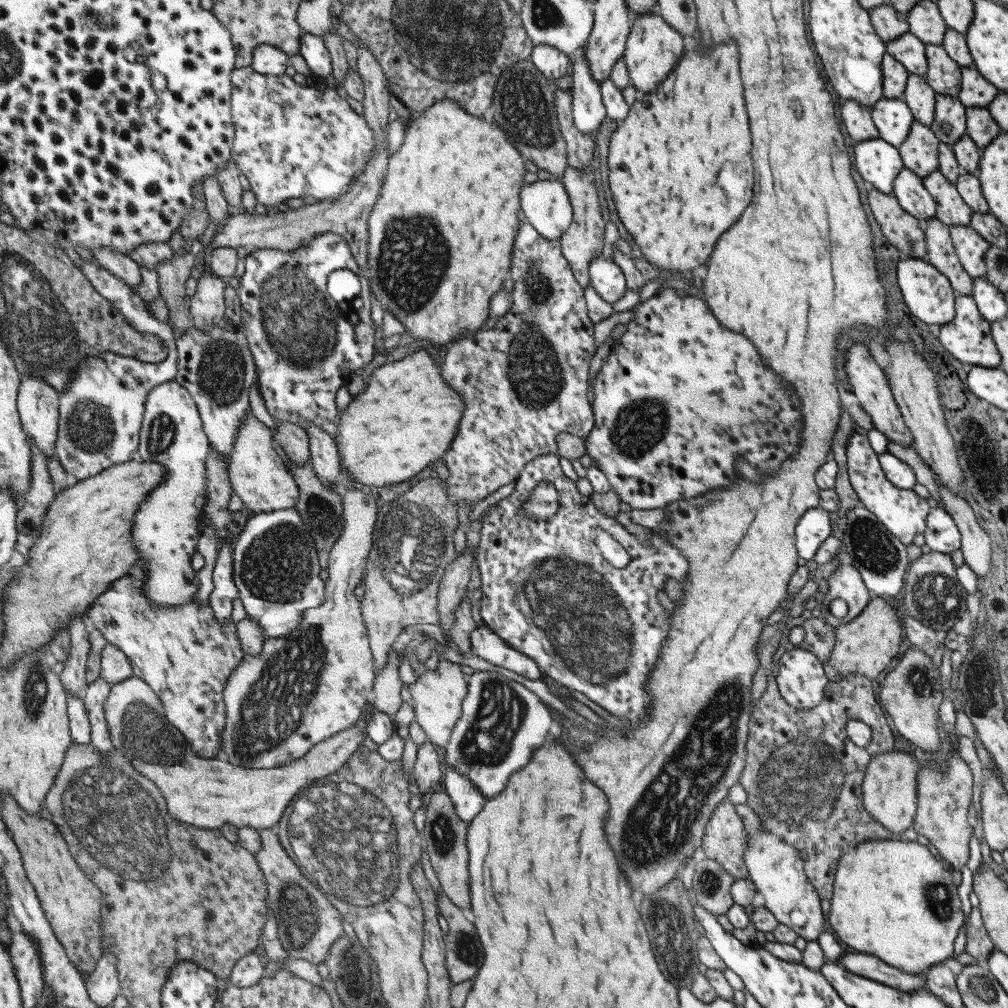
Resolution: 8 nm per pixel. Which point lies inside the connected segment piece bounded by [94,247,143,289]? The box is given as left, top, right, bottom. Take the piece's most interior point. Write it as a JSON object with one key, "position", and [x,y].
{"position":[120,264]}

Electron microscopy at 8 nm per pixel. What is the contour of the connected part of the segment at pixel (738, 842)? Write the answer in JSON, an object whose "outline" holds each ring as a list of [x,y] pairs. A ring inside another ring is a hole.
{"outline":[[[726,799],[712,810],[705,823],[699,856],[717,862],[734,880],[749,880],[743,863],[745,841],[743,823],[734,805]]]}

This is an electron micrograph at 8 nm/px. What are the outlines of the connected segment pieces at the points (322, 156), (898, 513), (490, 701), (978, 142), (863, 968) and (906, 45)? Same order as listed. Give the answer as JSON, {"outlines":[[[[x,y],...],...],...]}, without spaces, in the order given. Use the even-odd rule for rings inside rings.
{"outlines":[[[[252,65],[236,69],[232,74],[235,87],[232,92],[232,117],[236,125],[232,160],[238,165],[254,192],[260,210],[273,211],[291,198],[313,196],[319,202],[337,200],[343,196],[357,177],[363,173],[365,162],[372,158],[375,134],[365,126],[347,102],[337,94],[336,88],[324,90],[301,86],[287,74],[266,75],[257,72]]],[[[855,430],[848,438],[845,450],[848,481],[860,500],[860,506],[874,514],[899,542],[905,546],[911,544],[913,536],[925,530],[925,517],[930,509],[926,499],[919,497],[912,489],[893,486],[893,483],[884,477],[877,454],[870,448],[864,432]]],[[[474,671],[471,676],[467,678],[467,694],[463,697],[460,704],[460,717],[452,728],[452,733],[450,734],[447,744],[444,746],[440,753],[443,755],[444,766],[450,766],[457,774],[464,776],[467,780],[472,782],[472,786],[478,790],[484,796],[485,799],[501,792],[503,786],[506,785],[507,779],[512,772],[519,770],[521,766],[525,766],[527,760],[530,759],[530,754],[534,748],[540,747],[546,741],[547,736],[550,735],[549,726],[554,726],[551,722],[552,715],[541,701],[539,697],[531,693],[526,687],[523,687],[521,683],[517,683],[513,680],[506,679],[499,673],[493,671]]],[[[964,107],[966,135],[981,150],[1001,133],[989,111],[982,107]]],[[[843,952],[838,960],[838,965],[845,970],[863,978],[880,982],[885,986],[890,986],[901,992],[911,992],[920,989],[923,976],[926,976],[928,968],[919,974],[907,974],[902,970],[897,970],[884,962],[881,962],[872,954],[857,952]]],[[[905,32],[895,40],[885,42],[886,51],[898,62],[908,74],[924,76],[926,74],[925,45],[913,34]]]]}

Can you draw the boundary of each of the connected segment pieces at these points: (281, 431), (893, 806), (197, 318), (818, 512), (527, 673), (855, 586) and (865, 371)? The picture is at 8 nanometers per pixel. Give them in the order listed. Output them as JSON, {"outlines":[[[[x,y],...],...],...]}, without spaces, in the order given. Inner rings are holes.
{"outlines":[[[[275,421],[276,433],[273,440],[281,445],[285,454],[296,464],[306,464],[312,458],[311,444],[307,430],[299,424]]],[[[895,749],[870,757],[861,785],[863,806],[890,833],[900,833],[912,826],[916,813],[916,776],[922,765],[910,753]]],[[[207,272],[198,280],[198,291],[190,299],[190,312],[193,326],[207,330],[213,325],[223,324],[225,316],[225,288],[227,279],[221,275]]],[[[818,506],[806,510],[794,527],[795,548],[799,558],[811,560],[819,545],[832,533],[827,511]]],[[[477,625],[471,630],[469,635],[471,650],[469,654],[493,664],[501,666],[505,670],[511,670],[523,678],[537,680],[542,678],[541,672],[537,668],[536,662],[532,658],[520,654],[517,650],[512,650],[486,625]]],[[[848,561],[837,565],[826,582],[827,591],[823,593],[823,608],[820,616],[828,626],[837,627],[849,622],[865,608],[871,599],[857,569],[851,566]],[[835,598],[841,598],[847,605],[847,615],[841,619],[833,617],[828,611],[829,602]]],[[[853,342],[843,354],[843,358],[845,358],[845,374],[847,375],[849,386],[851,386],[850,392],[855,395],[860,408],[869,416],[873,429],[881,432],[889,441],[895,442],[903,448],[909,448],[911,440],[913,440],[911,431],[902,420],[897,404],[893,399],[893,395],[891,395],[891,389],[887,385],[887,378],[873,361],[868,348],[862,343]]]]}

